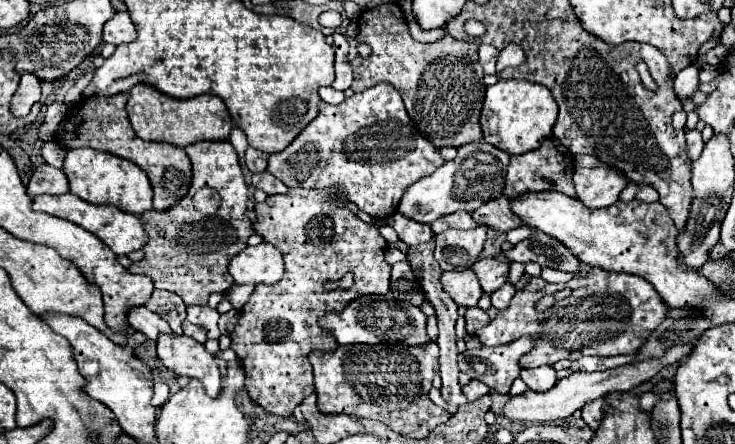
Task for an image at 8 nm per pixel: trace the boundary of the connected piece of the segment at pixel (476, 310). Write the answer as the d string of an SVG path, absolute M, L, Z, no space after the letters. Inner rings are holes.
M473 306L473 308L467 308L467 314L465 314L465 320L467 320L467 332L473 336L477 334L477 330L481 330L483 326L487 326L491 322L491 318L487 316L485 310L481 310L479 306Z

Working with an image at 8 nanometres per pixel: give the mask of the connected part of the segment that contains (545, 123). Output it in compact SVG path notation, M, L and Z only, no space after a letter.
M499 80L495 86L487 88L481 110L483 140L507 154L525 154L527 150L539 148L539 144L551 136L555 120L557 104L551 92L541 84L525 80Z

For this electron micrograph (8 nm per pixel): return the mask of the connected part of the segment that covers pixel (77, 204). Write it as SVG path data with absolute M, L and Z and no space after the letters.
M71 192L61 194L61 196L35 196L33 208L37 212L45 212L45 214L69 220L69 222L89 230L99 240L103 240L115 254L129 254L133 250L141 250L141 246L147 242L147 236L145 236L145 230L143 230L139 216L121 212L119 208L113 208L113 206L93 206L93 204L83 202L81 198L73 196Z

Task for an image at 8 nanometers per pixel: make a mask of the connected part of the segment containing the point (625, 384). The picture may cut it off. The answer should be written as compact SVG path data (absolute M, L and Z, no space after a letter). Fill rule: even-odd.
M675 344L661 358L651 358L651 360L643 360L643 362L635 362L635 364L625 364L625 366L605 370L605 372L591 372L591 374L573 372L571 376L561 378L559 384L555 384L555 388L551 388L547 392L527 390L521 396L513 396L507 402L507 408L505 408L503 414L507 414L507 418L511 418L511 420L539 422L539 424L547 424L547 422L553 422L553 420L565 420L565 418L573 416L573 412L577 412L585 402L591 402L595 398L603 398L603 396L607 396L609 392L615 392L615 390L627 392L627 390L633 390L635 386L639 386L643 382L649 382L661 368L665 368L669 364L677 364L685 356L689 356L691 348L693 348L693 344Z

